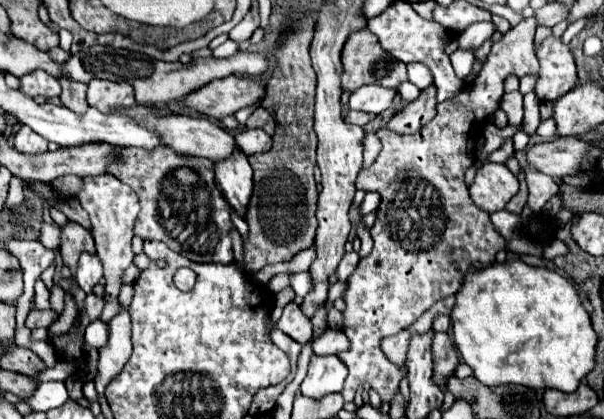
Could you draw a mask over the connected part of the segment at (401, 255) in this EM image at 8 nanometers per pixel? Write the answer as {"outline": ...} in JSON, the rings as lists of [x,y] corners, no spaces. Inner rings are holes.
{"outline":[[[533,17],[523,19],[517,27],[509,29],[509,31],[503,35],[503,39],[501,39],[499,43],[493,43],[491,53],[487,55],[487,61],[485,61],[485,65],[483,65],[481,75],[477,77],[477,81],[475,81],[473,85],[469,85],[469,87],[463,87],[463,91],[457,93],[453,99],[447,99],[447,101],[443,101],[443,103],[437,103],[437,115],[435,115],[435,119],[429,121],[429,123],[427,123],[423,129],[419,129],[417,133],[413,133],[413,135],[397,135],[397,133],[391,133],[387,127],[381,127],[381,129],[377,131],[377,137],[379,137],[379,141],[381,141],[381,153],[377,155],[375,163],[373,163],[371,167],[367,167],[367,169],[361,169],[361,171],[359,171],[359,177],[357,177],[357,187],[359,187],[359,189],[365,189],[365,191],[379,191],[379,193],[381,193],[381,205],[379,205],[379,209],[377,209],[377,221],[375,221],[375,225],[371,227],[371,237],[373,237],[375,247],[373,247],[373,251],[371,251],[367,257],[363,257],[363,259],[359,261],[355,273],[347,279],[347,289],[345,289],[345,293],[343,293],[343,301],[345,301],[345,309],[343,309],[343,331],[345,331],[345,335],[347,335],[349,341],[351,341],[349,351],[339,353],[339,357],[343,359],[343,363],[345,363],[347,369],[349,369],[349,375],[347,375],[345,387],[343,387],[343,397],[345,397],[345,401],[353,401],[353,393],[355,393],[361,385],[367,385],[367,387],[375,389],[375,391],[379,393],[381,401],[387,401],[387,403],[393,401],[393,397],[395,397],[397,391],[399,391],[401,379],[407,375],[407,367],[405,367],[405,365],[399,367],[399,365],[395,365],[393,361],[387,359],[387,355],[381,351],[381,339],[391,337],[391,335],[397,335],[397,333],[403,331],[403,329],[409,329],[409,327],[411,327],[411,325],[413,325],[413,323],[415,323],[435,301],[445,299],[445,297],[457,293],[457,289],[461,287],[463,277],[465,277],[469,265],[487,267],[487,265],[491,265],[491,263],[495,261],[497,251],[505,249],[505,239],[495,231],[495,227],[493,227],[489,215],[487,215],[485,211],[481,211],[479,207],[473,205],[473,201],[471,201],[471,197],[469,197],[469,187],[465,185],[465,171],[475,163],[477,133],[479,133],[479,131],[483,129],[483,125],[487,123],[485,119],[487,119],[493,111],[497,111],[499,105],[501,105],[503,81],[505,81],[509,75],[521,77],[521,75],[529,75],[529,73],[539,71],[539,61],[537,61],[535,51],[533,51],[533,35],[535,35],[535,19],[533,19]]]}

